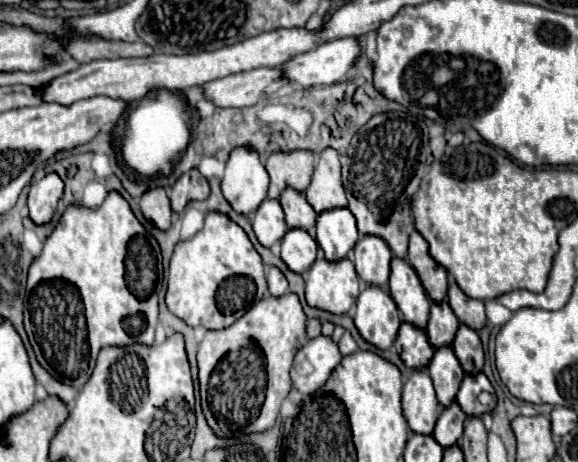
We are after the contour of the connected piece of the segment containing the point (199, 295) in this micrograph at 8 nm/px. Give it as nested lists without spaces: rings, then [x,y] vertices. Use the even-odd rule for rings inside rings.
[[[208,213],[204,229],[198,231],[192,239],[176,245],[168,273],[166,305],[170,313],[182,321],[188,321],[188,325],[202,325],[210,331],[226,329],[266,293],[267,281],[260,255],[252,247],[248,235],[226,215]],[[220,299],[232,307],[230,313],[222,313],[218,307]]]

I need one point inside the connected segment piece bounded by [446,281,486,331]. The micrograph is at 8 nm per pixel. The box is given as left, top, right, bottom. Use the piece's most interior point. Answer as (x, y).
(469, 311)

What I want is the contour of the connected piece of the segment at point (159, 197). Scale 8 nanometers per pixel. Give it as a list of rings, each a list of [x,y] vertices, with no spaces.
[[[150,189],[140,199],[140,211],[146,221],[154,223],[160,231],[170,229],[172,225],[172,209],[164,189]]]

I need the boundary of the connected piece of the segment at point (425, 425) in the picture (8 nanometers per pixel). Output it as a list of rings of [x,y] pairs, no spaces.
[[[412,371],[402,391],[402,411],[408,427],[420,435],[432,435],[440,417],[440,405],[426,371]]]

